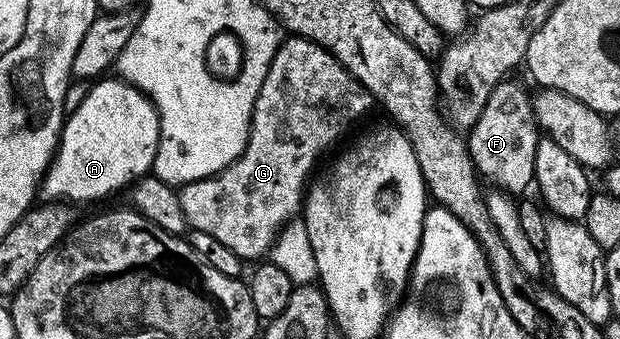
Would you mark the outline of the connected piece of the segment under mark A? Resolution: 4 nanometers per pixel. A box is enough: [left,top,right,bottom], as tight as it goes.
[39,79,161,203]

